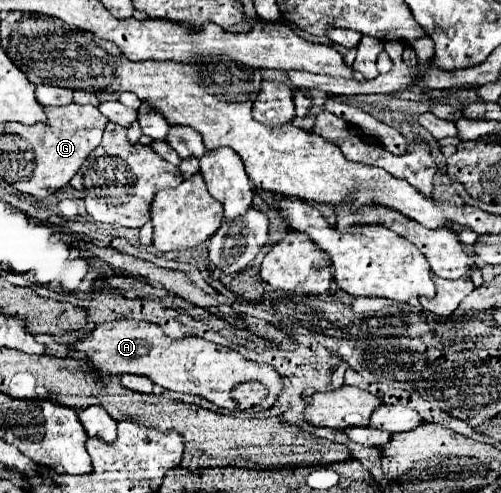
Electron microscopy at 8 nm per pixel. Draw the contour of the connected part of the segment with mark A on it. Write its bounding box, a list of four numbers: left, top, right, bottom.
[74,321,282,409]

